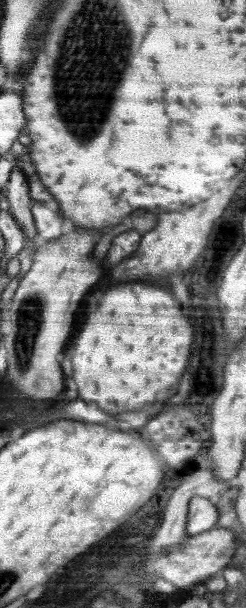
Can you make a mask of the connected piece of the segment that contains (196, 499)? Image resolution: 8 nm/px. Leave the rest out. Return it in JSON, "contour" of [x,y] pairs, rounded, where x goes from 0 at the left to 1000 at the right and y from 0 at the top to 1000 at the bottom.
{"contour":[[[789,814],[760,840],[760,882],[776,883],[874,865],[890,842],[874,822]]]}

